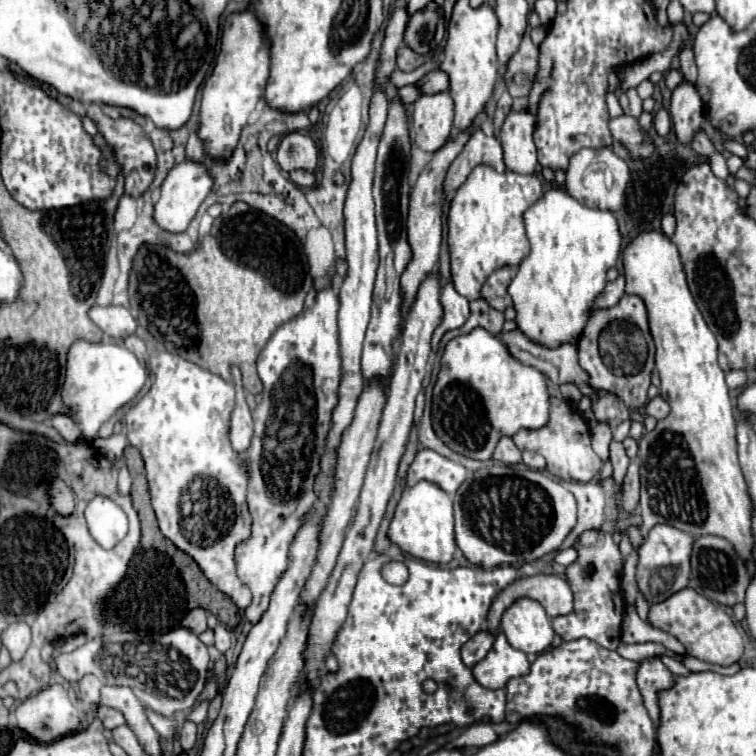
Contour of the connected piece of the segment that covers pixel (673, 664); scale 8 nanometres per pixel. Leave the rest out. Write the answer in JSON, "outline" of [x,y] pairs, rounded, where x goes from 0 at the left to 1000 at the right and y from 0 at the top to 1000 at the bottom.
{"outline":[[[873,865],[870,870],[873,870],[873,873],[876,873],[876,878],[878,878],[878,881],[881,881],[881,884],[884,884],[886,889],[892,889],[892,892],[899,892],[899,894],[902,894],[902,892],[910,892],[910,889],[913,889],[913,886],[910,886],[910,884],[907,884],[907,881],[905,881],[902,876],[892,873],[889,868],[881,868],[881,865]]]}

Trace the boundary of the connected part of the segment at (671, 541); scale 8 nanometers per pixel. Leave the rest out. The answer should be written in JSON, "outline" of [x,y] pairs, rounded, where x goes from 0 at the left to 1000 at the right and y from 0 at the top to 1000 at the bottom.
{"outline":[[[868,693],[852,720],[844,725],[844,780],[854,788],[857,796],[876,796],[892,783],[907,778],[913,767],[913,733],[918,722],[918,709],[886,696],[886,693]]]}

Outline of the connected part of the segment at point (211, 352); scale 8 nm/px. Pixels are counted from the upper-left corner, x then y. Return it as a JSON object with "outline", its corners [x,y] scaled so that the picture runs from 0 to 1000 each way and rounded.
{"outline":[[[310,267],[299,280],[283,288],[278,310],[249,336],[230,333],[217,323],[188,323],[175,344],[169,370],[169,389],[180,389],[177,407],[185,407],[180,415],[183,429],[188,415],[196,439],[214,452],[222,466],[235,468],[302,505],[307,505],[304,484],[315,484],[323,516],[331,521],[347,519],[347,505],[339,492],[341,466],[352,458],[365,434],[399,413],[402,394],[410,384],[413,368],[407,362],[407,344],[392,310],[323,267]]]}

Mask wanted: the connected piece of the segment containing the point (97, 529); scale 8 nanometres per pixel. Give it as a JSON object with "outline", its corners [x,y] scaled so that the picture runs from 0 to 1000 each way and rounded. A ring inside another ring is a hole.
{"outline":[[[127,656],[116,667],[114,693],[116,693],[122,712],[138,725],[148,725],[169,704],[167,680],[140,656]]]}

